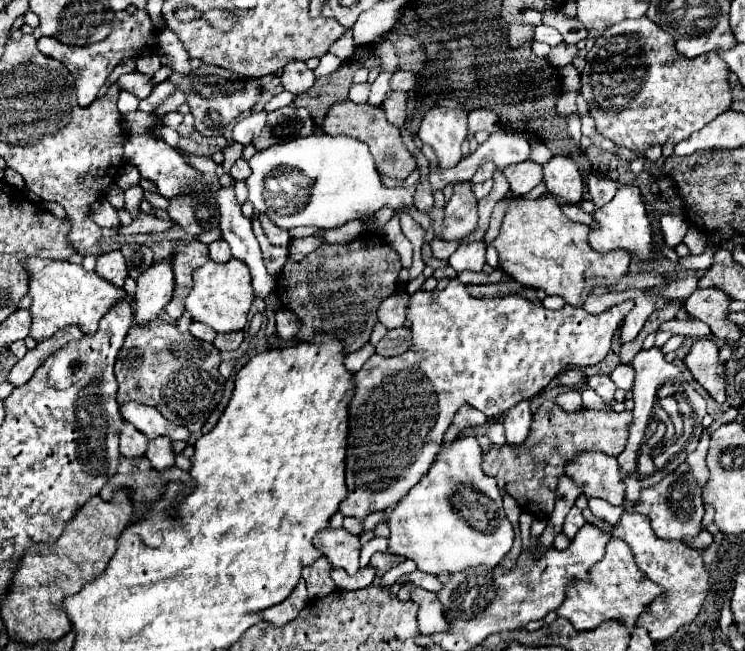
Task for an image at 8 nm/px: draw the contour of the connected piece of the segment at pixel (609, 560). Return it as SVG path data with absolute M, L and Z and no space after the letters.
M611 539L605 549L605 557L589 569L591 581L571 579L565 591L565 601L557 607L557 615L569 619L571 625L579 631L589 631L603 621L619 619L633 629L637 617L657 595L661 595L661 587L653 581L645 579L637 563L633 561L633 553L623 539Z

